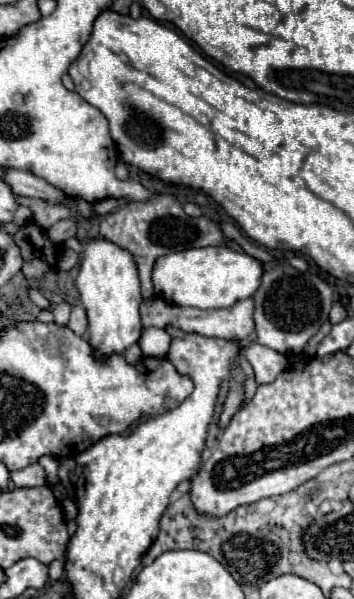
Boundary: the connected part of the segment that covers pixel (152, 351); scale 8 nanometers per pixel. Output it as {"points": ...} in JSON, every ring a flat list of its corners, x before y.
{"points":[[145,329,141,339,139,339,139,345,143,349,143,355,145,357,165,357,167,351,169,351,169,345,171,345,171,335,165,331,165,329]]}

